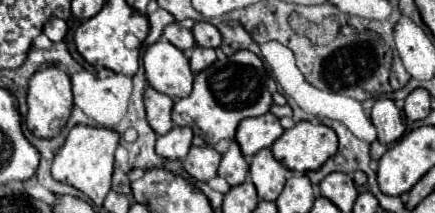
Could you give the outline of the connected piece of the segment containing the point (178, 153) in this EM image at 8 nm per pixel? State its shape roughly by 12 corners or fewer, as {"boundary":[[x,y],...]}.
{"boundary":[[173,126],[157,138],[155,152],[163,158],[185,160],[193,130]]}

